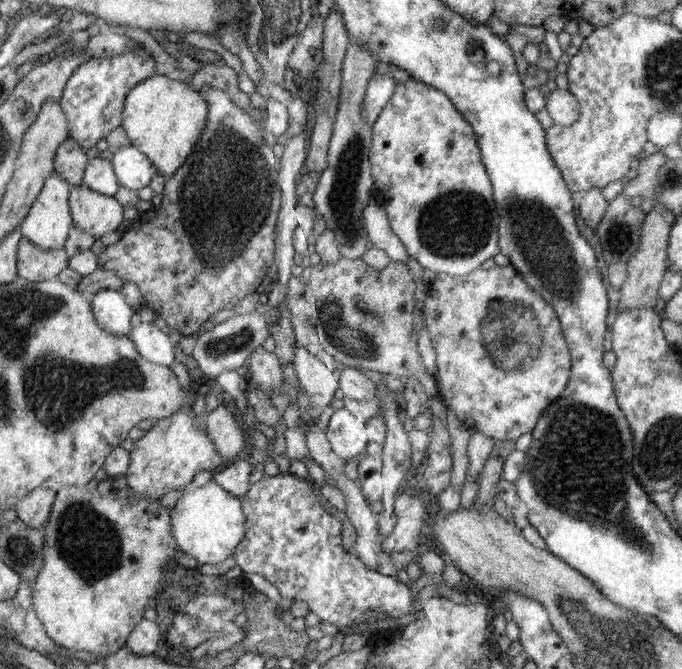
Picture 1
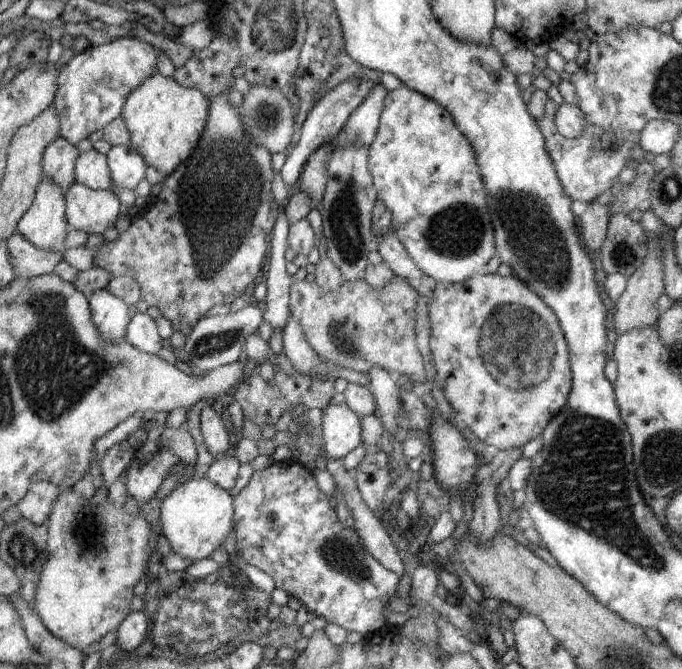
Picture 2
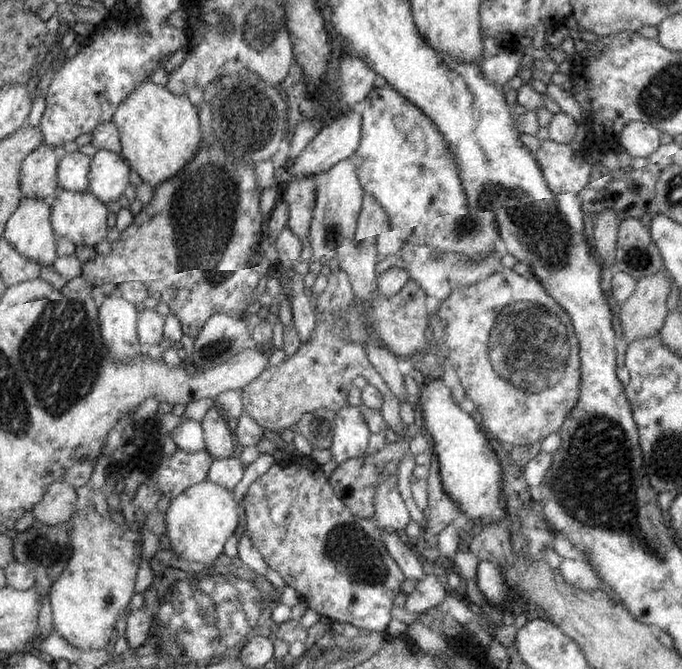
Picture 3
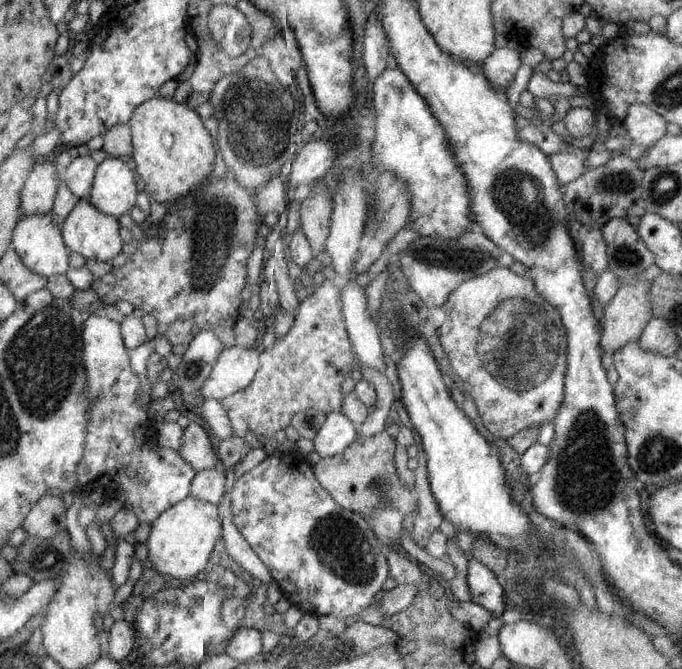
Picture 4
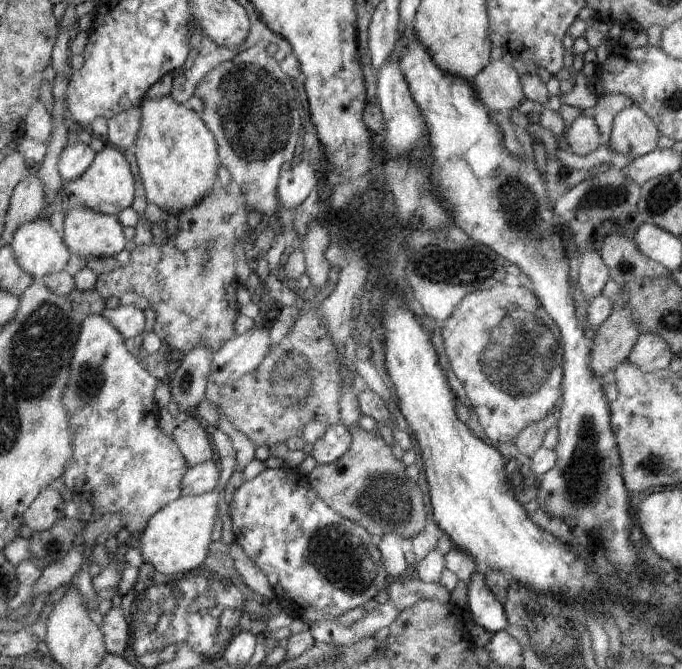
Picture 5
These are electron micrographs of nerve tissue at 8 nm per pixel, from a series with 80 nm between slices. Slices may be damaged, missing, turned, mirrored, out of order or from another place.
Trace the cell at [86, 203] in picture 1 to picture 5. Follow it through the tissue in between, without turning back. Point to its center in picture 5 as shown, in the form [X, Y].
[90, 235]

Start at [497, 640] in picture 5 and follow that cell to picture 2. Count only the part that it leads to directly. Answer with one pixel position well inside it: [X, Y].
[540, 654]

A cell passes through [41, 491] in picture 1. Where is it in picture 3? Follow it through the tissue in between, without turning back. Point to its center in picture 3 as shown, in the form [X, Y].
[60, 505]

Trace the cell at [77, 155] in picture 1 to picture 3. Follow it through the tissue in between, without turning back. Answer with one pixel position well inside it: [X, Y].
[39, 181]

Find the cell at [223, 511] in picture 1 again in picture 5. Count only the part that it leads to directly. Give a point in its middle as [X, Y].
[177, 539]

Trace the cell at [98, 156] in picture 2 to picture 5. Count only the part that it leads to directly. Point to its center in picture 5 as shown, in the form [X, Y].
[77, 159]

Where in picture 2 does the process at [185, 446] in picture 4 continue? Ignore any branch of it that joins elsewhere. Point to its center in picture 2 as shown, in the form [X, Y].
[217, 440]

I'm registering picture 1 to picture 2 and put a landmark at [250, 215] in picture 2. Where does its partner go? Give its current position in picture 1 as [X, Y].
[252, 223]

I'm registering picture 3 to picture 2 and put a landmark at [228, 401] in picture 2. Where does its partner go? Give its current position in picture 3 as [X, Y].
[240, 398]

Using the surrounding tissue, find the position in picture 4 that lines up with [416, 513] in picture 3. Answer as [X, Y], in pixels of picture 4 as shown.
[405, 508]

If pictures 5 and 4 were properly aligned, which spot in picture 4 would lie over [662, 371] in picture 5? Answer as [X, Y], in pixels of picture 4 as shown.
[663, 363]

